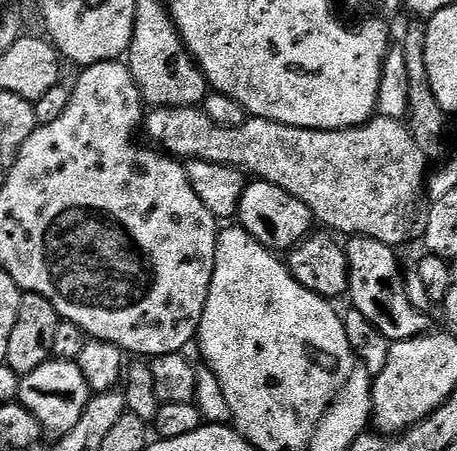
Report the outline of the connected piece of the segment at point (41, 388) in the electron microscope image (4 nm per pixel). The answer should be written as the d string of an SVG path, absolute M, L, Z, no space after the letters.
M52 359L37 367L37 371L22 374L17 400L39 420L44 434L62 435L77 427L77 419L81 419L92 396L91 384L78 361Z

